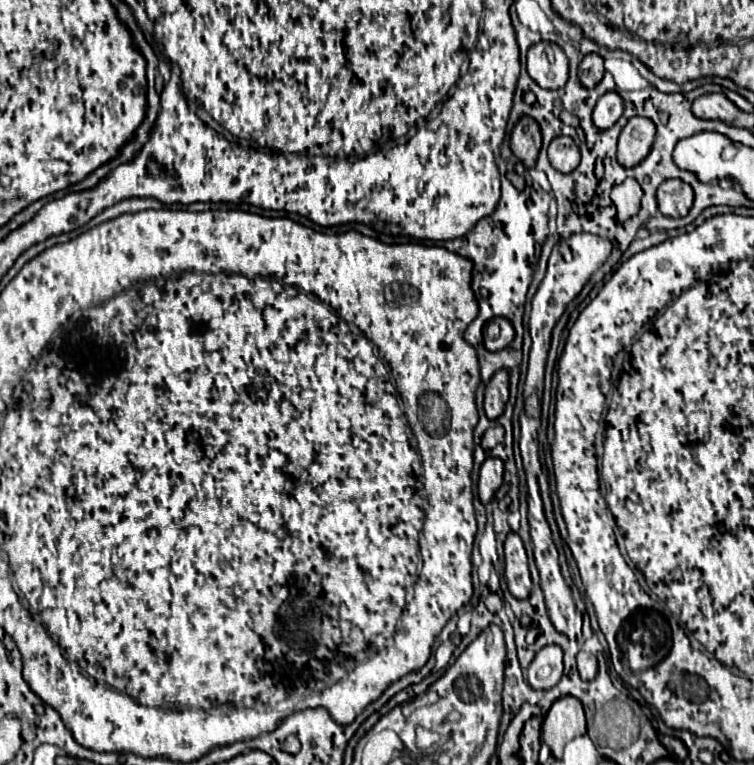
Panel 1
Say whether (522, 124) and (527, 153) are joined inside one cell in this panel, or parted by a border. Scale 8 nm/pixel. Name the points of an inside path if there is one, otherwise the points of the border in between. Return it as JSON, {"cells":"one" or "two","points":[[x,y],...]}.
{"cells":"one","points":[[518,133]]}

